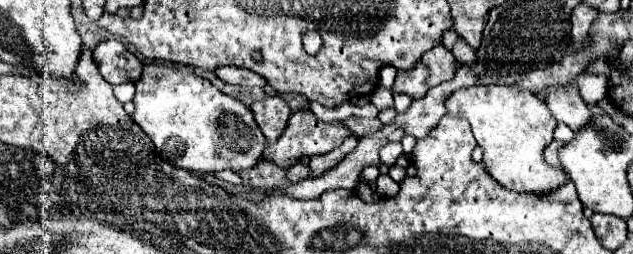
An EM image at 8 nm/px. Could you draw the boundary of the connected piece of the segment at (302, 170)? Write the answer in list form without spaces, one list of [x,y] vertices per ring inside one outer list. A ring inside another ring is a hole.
[[[296,156],[296,162],[294,162],[292,166],[288,166],[288,168],[284,168],[286,178],[290,178],[290,182],[294,182],[294,184],[312,176],[312,168],[302,162],[304,158],[306,158],[306,156]]]

